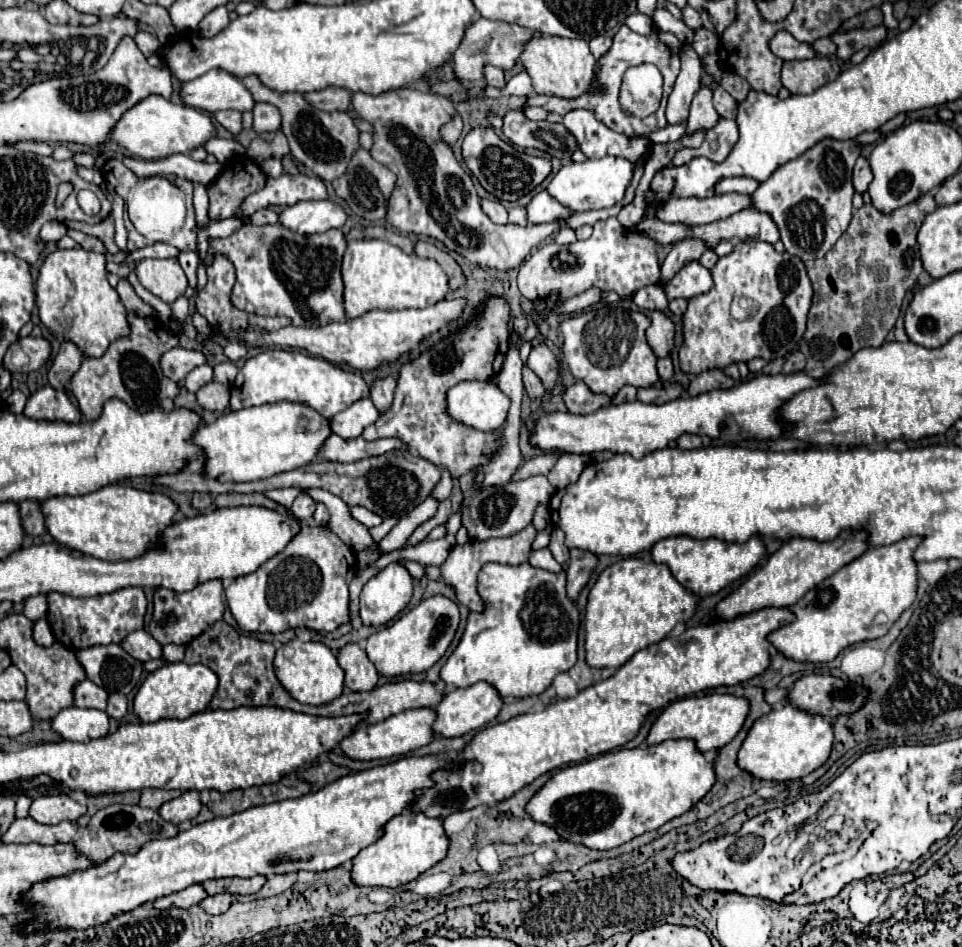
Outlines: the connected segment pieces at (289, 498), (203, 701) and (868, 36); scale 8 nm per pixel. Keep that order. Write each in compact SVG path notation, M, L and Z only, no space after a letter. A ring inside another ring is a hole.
M284 488L284 490L268 490L268 492L264 492L264 494L266 494L270 500L274 500L274 502L286 506L286 508L290 508L292 502L294 502L294 498L296 498L300 492L302 492L300 488Z
M174 662L148 674L134 698L134 714L142 722L158 722L164 718L184 720L196 712L202 712L218 686L216 674L204 664Z
M878 26L878 28L854 28L848 32L834 32L832 42L836 44L836 56L840 60L850 60L850 56L862 48L876 48L878 44L882 44L886 40L886 28Z

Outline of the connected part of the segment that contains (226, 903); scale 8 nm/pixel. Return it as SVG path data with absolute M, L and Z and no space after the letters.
M216 894L216 896L208 896L200 902L200 908L206 914L224 914L232 904L232 894Z

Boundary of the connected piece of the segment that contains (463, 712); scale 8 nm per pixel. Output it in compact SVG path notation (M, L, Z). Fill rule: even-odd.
M476 682L468 688L456 688L452 692L448 692L438 706L434 706L436 712L436 722L432 724L432 730L436 736L444 736L444 738L456 738L456 736L464 736L468 732L480 730L482 726L486 726L488 722L492 722L502 706L502 698L498 696L498 692L484 682Z

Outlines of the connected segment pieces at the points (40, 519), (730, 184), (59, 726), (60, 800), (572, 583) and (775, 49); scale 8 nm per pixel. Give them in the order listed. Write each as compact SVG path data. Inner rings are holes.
M24 500L18 504L22 514L22 524L28 536L40 536L46 532L46 516L42 512L40 500Z
M731 177L720 180L715 186L716 194L726 194L726 192L746 192L752 194L758 188L758 182L754 178Z
M64 708L50 720L50 726L56 734L64 740L94 740L108 732L108 714L102 710L88 710L88 708Z
M38 796L32 800L30 814L40 824L60 824L64 820L76 822L86 814L86 806L70 796Z
M576 548L570 550L570 560L566 568L566 594L570 600L578 598L594 566L596 566L596 554L590 554L586 550L576 550Z
M776 32L774 38L770 40L770 50L782 60L804 60L816 56L812 46L800 44L790 32Z

